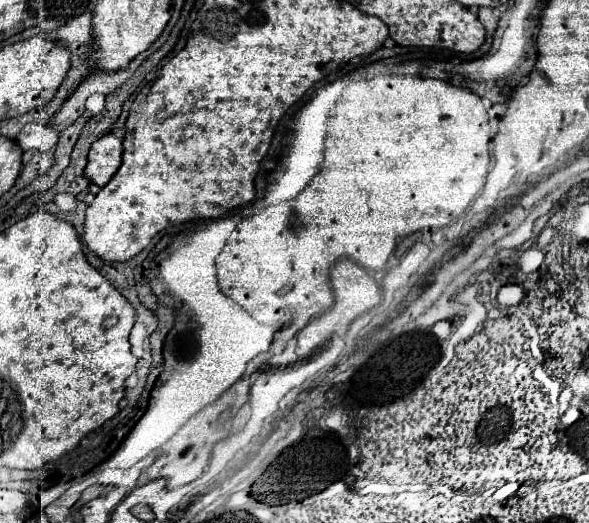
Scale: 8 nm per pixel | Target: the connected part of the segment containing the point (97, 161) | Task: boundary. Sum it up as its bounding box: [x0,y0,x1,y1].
[85,133,123,187]

